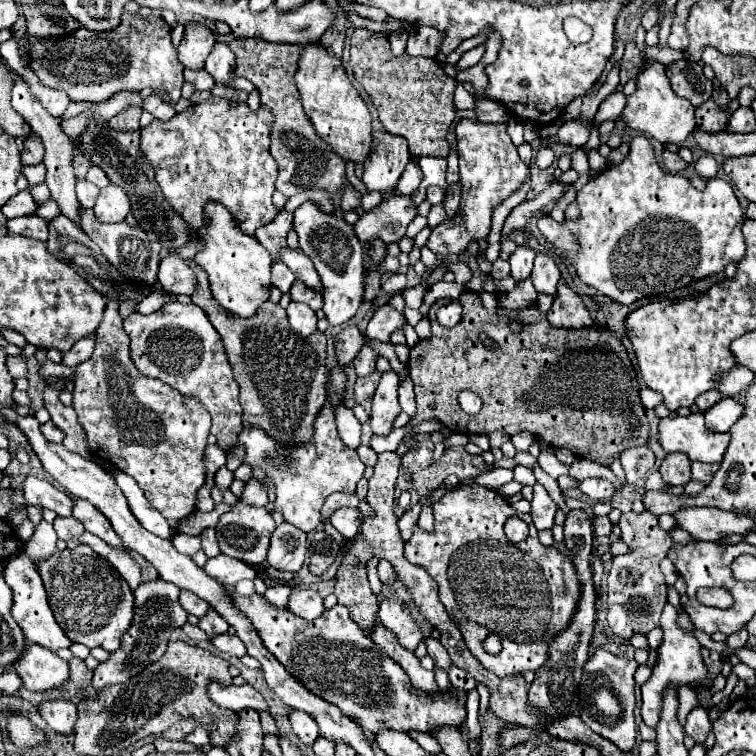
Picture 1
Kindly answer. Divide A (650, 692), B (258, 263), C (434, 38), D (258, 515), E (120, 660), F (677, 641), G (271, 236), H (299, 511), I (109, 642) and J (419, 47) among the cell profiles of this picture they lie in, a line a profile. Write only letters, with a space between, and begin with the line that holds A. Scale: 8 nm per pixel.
A F
B
C J
D
E
G
H
I

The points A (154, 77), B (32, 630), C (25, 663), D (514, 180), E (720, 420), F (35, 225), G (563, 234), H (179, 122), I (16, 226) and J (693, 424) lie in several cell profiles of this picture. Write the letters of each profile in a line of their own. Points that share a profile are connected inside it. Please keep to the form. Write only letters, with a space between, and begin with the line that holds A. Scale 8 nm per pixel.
A
B
C
D
E
F I
G
H
J

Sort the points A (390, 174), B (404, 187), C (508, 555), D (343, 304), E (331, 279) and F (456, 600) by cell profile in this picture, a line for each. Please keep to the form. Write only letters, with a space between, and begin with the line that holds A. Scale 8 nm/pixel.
A
B
C F
D E

